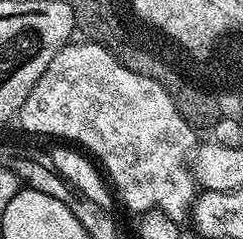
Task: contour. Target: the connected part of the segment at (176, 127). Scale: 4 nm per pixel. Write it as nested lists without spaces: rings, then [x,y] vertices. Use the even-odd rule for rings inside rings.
[[[81,43],[67,44],[58,51],[56,58],[52,58],[52,62],[48,62],[48,70],[40,74],[36,86],[32,86],[32,94],[28,94],[24,106],[18,111],[17,123],[22,123],[26,132],[59,136],[62,139],[59,141],[85,149],[102,168],[106,167],[118,191],[117,199],[122,199],[135,214],[156,210],[177,222],[184,221],[196,197],[196,181],[190,165],[196,148],[195,128],[182,117],[174,99],[166,93],[164,86],[160,86],[160,82],[126,68],[121,60],[104,50],[104,46]]]

